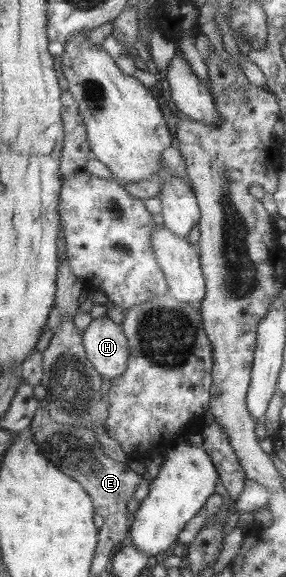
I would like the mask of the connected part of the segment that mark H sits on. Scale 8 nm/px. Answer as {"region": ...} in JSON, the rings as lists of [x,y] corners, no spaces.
{"region":[[[107,316],[98,317],[83,332],[83,343],[87,358],[106,380],[118,378],[128,370],[128,360],[130,360],[129,337],[125,335],[123,325],[116,324]]]}

